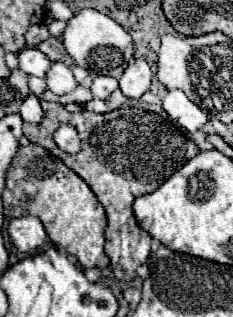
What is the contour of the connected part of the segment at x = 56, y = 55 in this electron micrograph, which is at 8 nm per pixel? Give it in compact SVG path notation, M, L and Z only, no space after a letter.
M49 37L47 41L43 41L43 43L39 45L39 51L43 51L51 61L63 61L65 65L71 65L71 63L73 63L71 57L67 55L63 43L61 43L59 39L55 39L55 37Z

